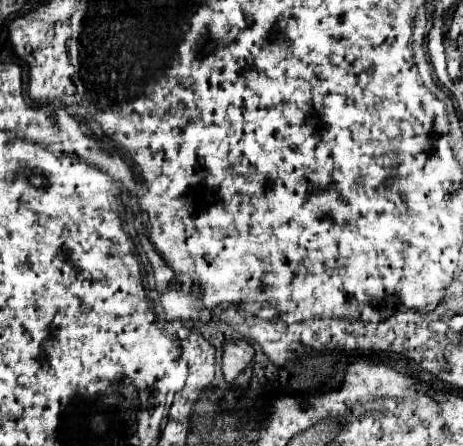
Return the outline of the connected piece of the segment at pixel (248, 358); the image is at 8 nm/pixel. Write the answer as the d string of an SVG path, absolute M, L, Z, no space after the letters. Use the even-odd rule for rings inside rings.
M231 339L223 347L223 375L225 381L231 383L251 361L253 361L253 347L243 339Z

